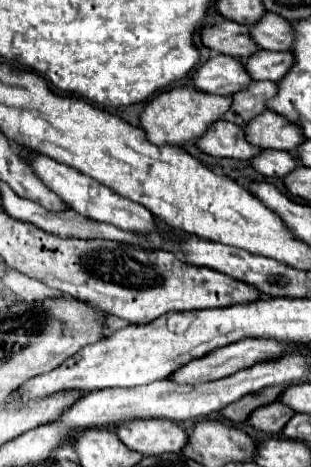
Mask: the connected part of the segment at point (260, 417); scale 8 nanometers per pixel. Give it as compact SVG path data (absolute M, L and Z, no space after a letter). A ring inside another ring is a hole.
M271 403L267 407L259 407L255 413L251 413L249 423L255 429L267 431L267 433L281 433L283 427L287 425L287 419L291 419L295 413L289 411L287 405L283 403Z

